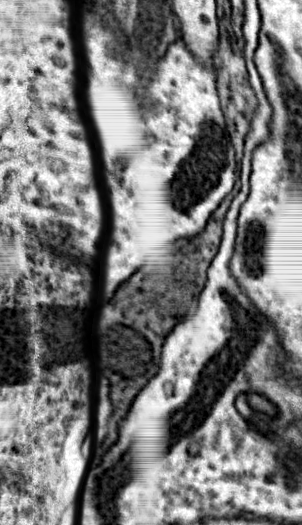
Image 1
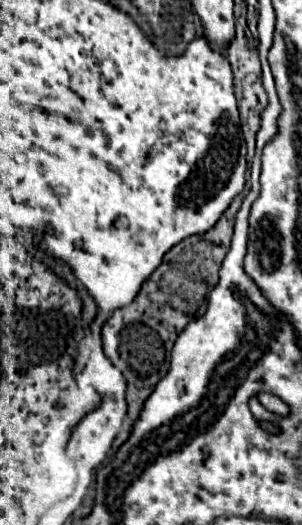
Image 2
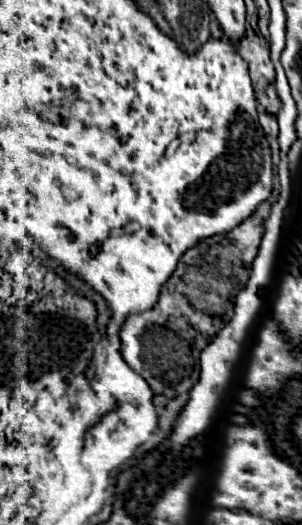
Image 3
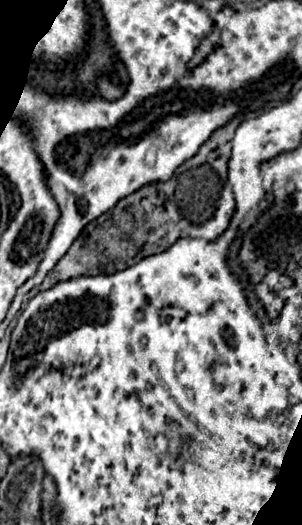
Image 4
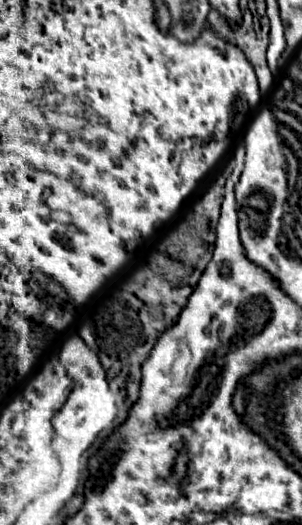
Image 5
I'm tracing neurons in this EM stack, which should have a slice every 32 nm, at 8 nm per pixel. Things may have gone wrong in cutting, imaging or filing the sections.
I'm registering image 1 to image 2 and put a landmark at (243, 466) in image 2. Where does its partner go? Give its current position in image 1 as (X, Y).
(231, 467)

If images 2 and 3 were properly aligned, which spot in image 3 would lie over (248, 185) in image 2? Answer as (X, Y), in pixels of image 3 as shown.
(277, 193)

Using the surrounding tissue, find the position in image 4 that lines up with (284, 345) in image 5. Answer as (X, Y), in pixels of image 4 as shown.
(58, 115)

